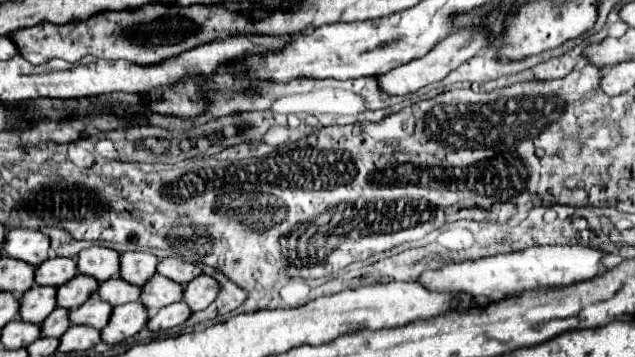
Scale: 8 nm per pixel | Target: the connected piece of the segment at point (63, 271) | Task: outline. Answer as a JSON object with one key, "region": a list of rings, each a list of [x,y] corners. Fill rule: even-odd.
{"region":[[[54,257],[48,259],[46,263],[40,263],[36,267],[34,273],[34,281],[36,285],[50,285],[50,287],[58,287],[66,281],[70,281],[76,275],[76,261],[74,259],[66,259],[66,257]]]}

